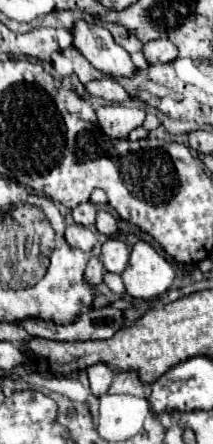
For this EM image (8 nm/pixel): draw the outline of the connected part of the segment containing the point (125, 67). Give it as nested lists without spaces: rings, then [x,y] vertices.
[[[78,21],[74,25],[74,47],[108,77],[132,77],[136,73],[136,67],[124,47],[120,47],[108,29],[96,25]]]

